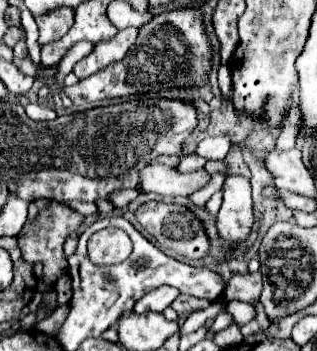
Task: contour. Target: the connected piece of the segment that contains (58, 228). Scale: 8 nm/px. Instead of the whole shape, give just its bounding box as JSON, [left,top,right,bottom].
[18,198,84,282]

